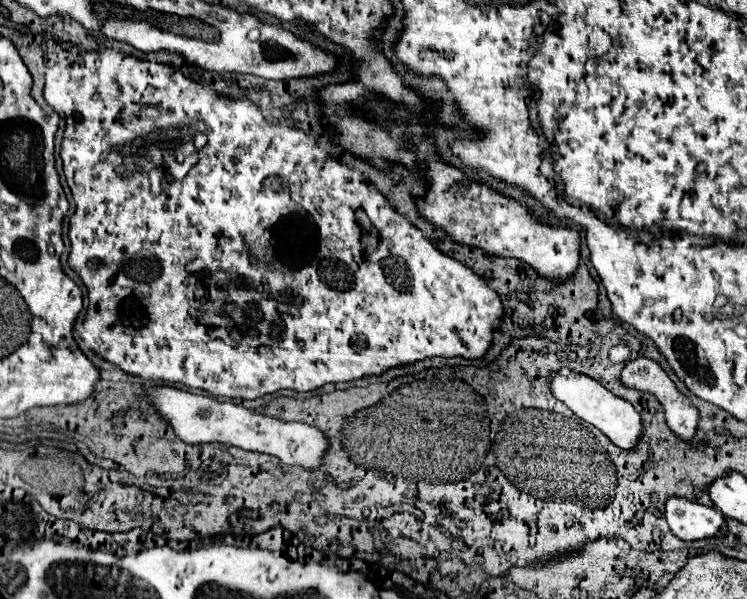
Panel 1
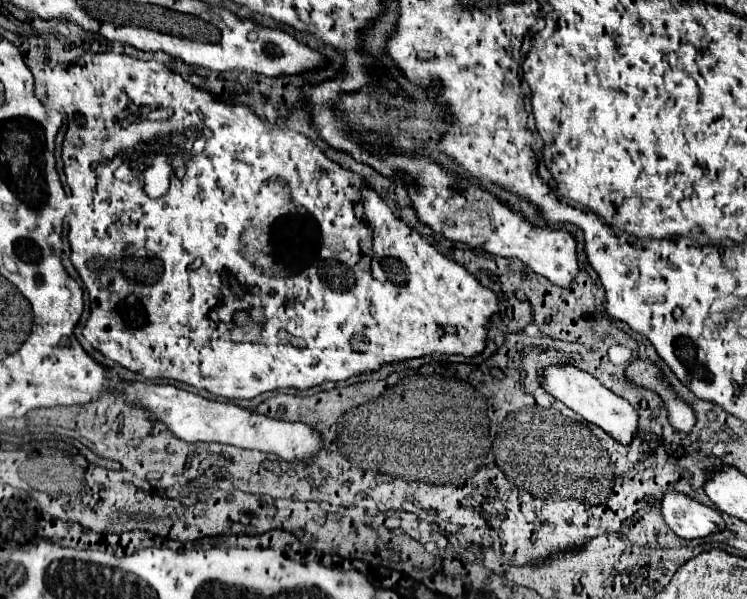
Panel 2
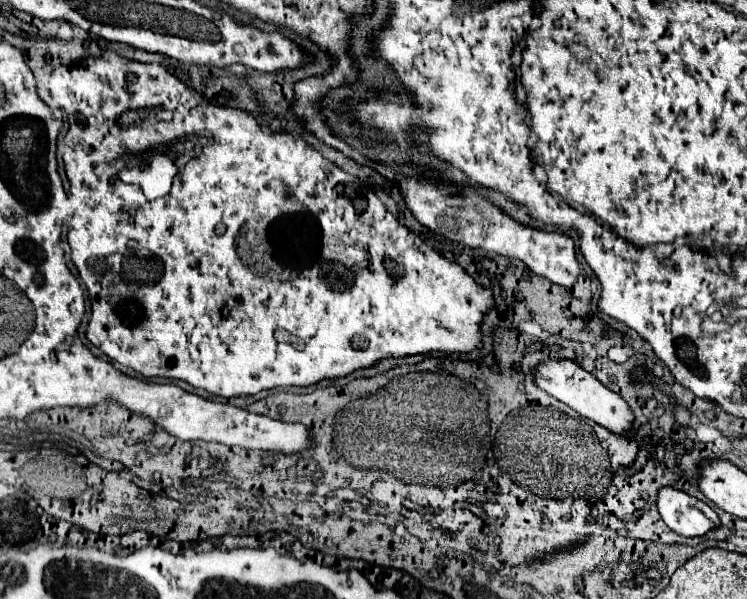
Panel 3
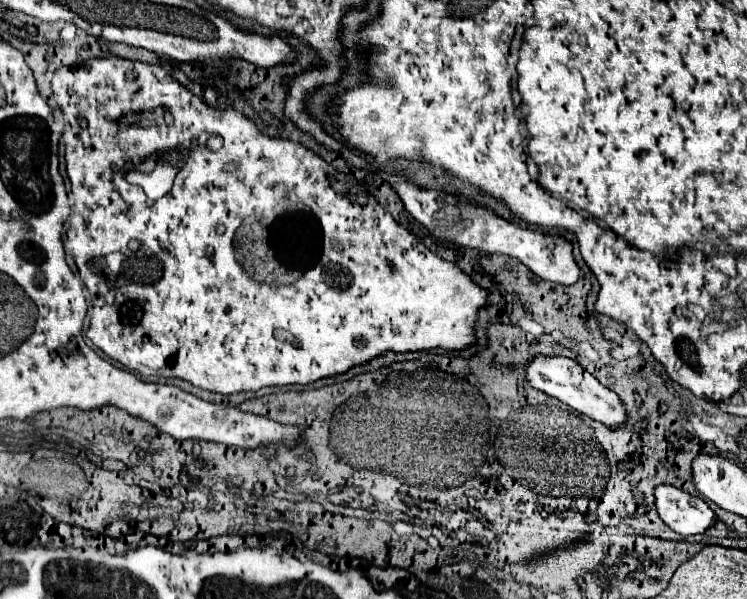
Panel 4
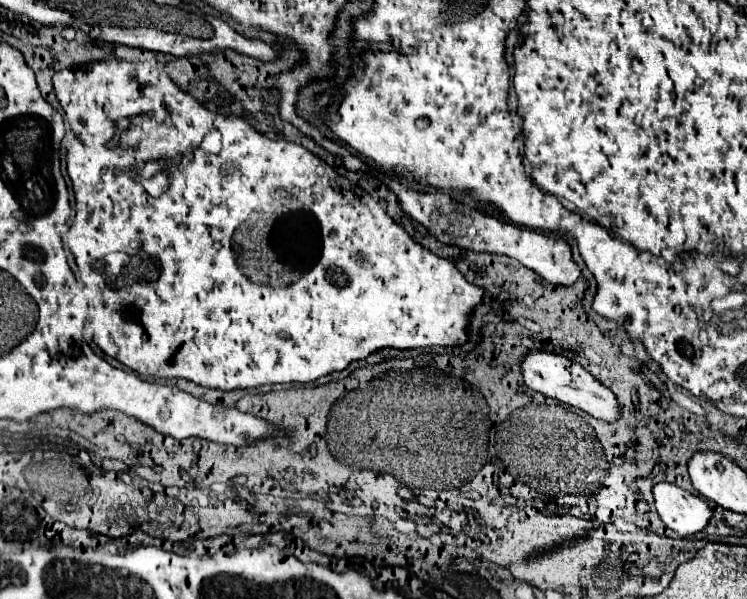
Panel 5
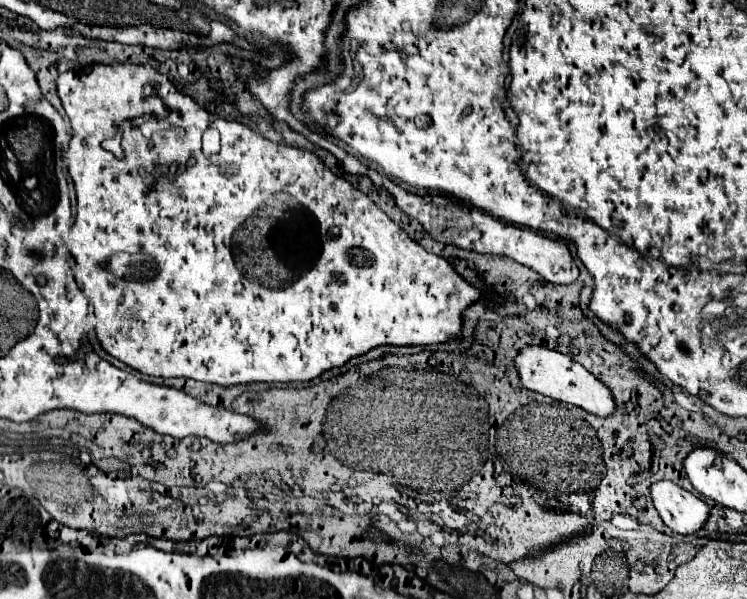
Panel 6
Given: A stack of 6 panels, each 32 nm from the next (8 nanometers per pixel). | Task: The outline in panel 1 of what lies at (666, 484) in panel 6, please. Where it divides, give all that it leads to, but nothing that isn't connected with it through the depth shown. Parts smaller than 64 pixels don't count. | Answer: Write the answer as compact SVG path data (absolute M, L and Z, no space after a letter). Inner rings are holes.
M670 496L664 504L664 516L668 520L670 530L680 540L700 540L710 536L726 534L724 516L710 506L704 506L694 500L684 500L680 496Z

